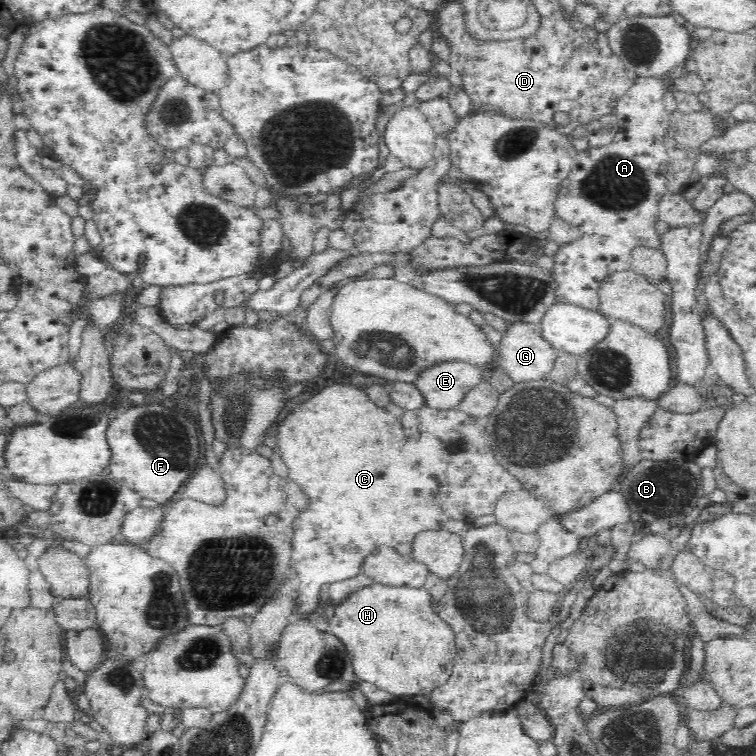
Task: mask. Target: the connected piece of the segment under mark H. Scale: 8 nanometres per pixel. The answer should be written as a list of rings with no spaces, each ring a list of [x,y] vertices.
[[[368,584],[355,590],[354,594],[346,595],[338,606],[330,609],[327,621],[328,630],[342,639],[350,652],[358,678],[398,694],[396,698],[410,699],[412,694],[424,694],[450,676],[454,634],[434,612],[428,592],[408,586],[388,588]]]

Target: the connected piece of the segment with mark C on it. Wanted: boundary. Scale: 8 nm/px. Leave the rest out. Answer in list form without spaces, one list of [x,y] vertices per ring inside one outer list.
[[[344,382],[344,384],[328,384],[324,386],[322,390],[318,390],[316,394],[312,394],[308,400],[296,404],[290,414],[286,414],[280,422],[278,422],[278,448],[280,448],[280,454],[282,454],[282,460],[284,464],[288,466],[288,472],[290,476],[306,490],[306,494],[312,498],[312,506],[310,510],[306,510],[306,514],[302,516],[302,520],[296,520],[296,530],[294,530],[294,538],[292,538],[292,544],[294,544],[294,568],[296,568],[298,595],[296,596],[296,613],[310,614],[316,609],[316,602],[318,601],[318,592],[322,584],[332,584],[334,582],[346,580],[356,576],[358,572],[358,564],[360,560],[370,552],[370,548],[374,548],[374,544],[390,544],[392,548],[400,548],[400,550],[408,550],[410,542],[412,542],[412,536],[414,532],[418,530],[424,530],[428,524],[434,522],[434,518],[438,518],[440,514],[440,508],[438,508],[438,500],[436,500],[436,494],[438,494],[438,484],[436,484],[436,478],[430,474],[430,472],[416,472],[416,468],[412,464],[408,464],[406,456],[398,456],[398,448],[402,444],[402,424],[400,420],[386,412],[382,406],[374,404],[364,390],[356,388],[354,384],[350,382]]]

